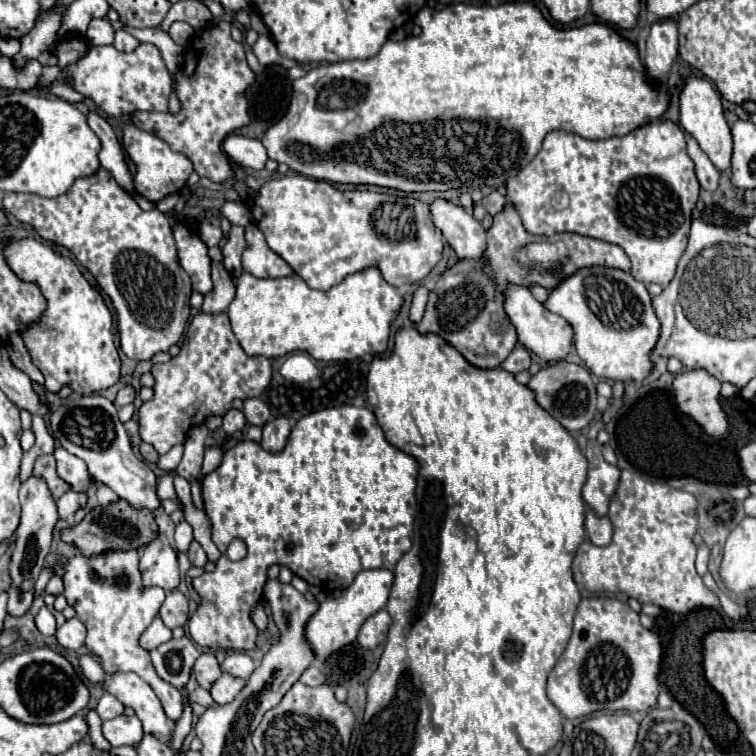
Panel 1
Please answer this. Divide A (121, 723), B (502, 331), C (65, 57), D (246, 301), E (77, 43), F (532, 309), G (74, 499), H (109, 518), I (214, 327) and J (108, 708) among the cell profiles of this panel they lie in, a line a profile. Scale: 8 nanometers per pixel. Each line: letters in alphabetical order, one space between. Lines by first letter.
A
B
C E
D
F
G
H
I
J

